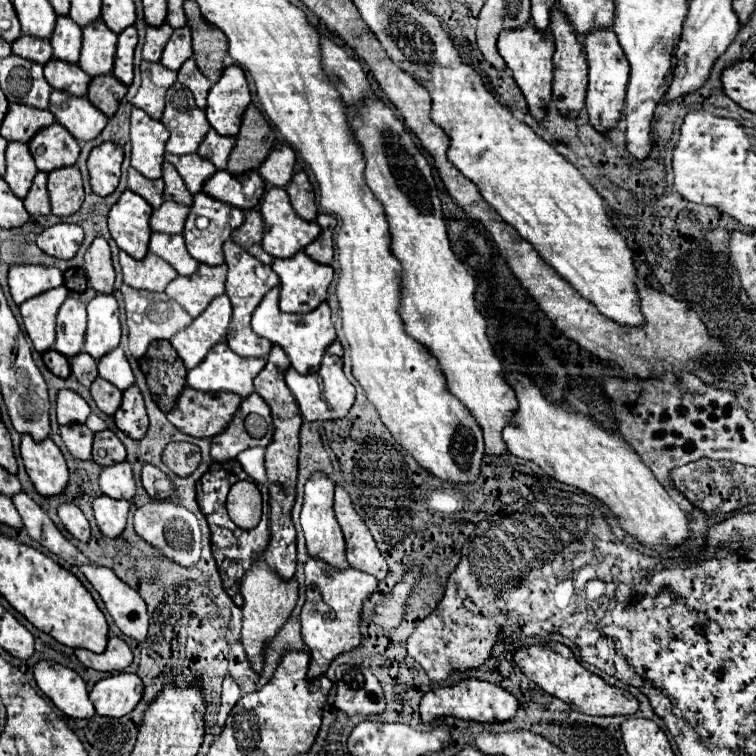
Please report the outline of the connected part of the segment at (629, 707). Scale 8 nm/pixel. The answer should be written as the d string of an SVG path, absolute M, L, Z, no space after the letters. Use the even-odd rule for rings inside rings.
M553 641L548 646L522 648L514 654L514 662L544 692L570 704L570 708L576 712L588 716L632 716L638 710L636 698L628 690L620 690L616 686L606 684L600 676L582 666L568 646L559 642Z

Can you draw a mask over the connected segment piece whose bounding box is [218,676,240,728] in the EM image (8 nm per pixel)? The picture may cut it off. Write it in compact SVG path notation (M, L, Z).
M226 676L224 690L222 690L222 704L220 704L220 712L218 712L218 728L224 728L228 712L236 706L238 700L240 700L240 688L236 686L236 682L230 676Z

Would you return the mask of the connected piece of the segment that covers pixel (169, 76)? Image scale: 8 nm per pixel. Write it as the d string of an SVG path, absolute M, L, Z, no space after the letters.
M142 62L142 86L134 96L134 106L142 108L152 118L160 120L164 112L166 90L176 82L176 72L164 68L160 62Z

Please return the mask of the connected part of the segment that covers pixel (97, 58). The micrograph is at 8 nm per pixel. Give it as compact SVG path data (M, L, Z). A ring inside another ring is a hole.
M102 20L86 26L82 32L84 32L84 40L82 40L82 54L78 66L90 78L110 74L114 68L118 36L112 30L108 30Z

